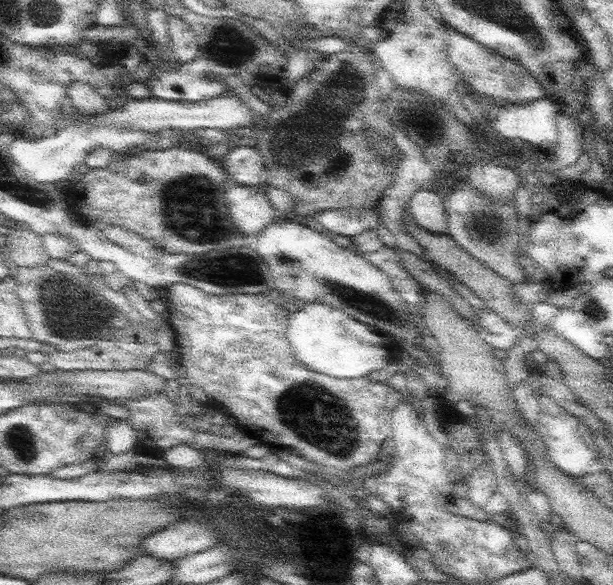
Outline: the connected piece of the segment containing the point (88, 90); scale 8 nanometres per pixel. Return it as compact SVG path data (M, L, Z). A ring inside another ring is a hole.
M77 81L70 85L69 98L72 100L72 108L78 114L91 116L92 114L105 114L109 109L107 97L95 90L94 86Z

